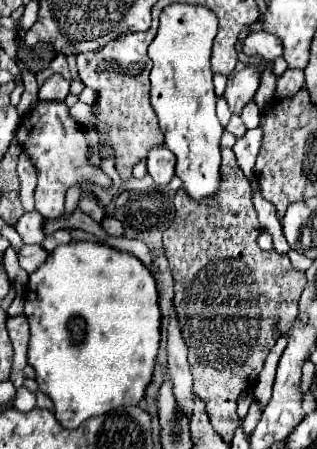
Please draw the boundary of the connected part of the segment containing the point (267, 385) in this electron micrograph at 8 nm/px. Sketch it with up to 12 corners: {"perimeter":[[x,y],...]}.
{"perimeter":[[280,335],[262,373],[254,383],[254,397],[266,405],[272,395],[276,365],[288,343]]}

